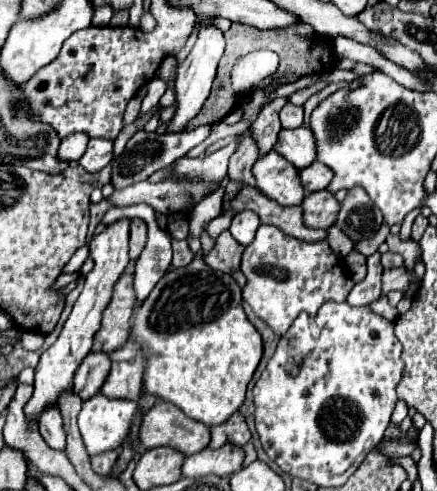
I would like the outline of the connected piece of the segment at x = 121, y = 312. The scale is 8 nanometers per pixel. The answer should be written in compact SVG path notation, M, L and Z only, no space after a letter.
M122 274L114 286L114 294L102 312L102 324L94 336L92 352L110 354L128 342L128 326L132 320L132 306L136 294L132 288L132 276Z

